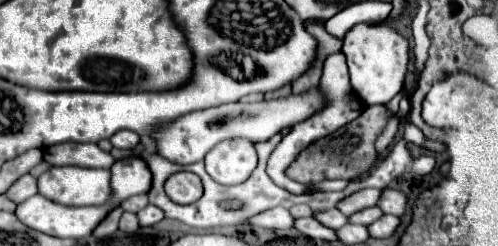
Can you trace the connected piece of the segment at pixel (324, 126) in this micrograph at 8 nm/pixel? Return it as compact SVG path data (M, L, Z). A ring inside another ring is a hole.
M342 52L334 53L326 58L323 65L322 78L320 78L320 92L328 98L326 104L324 104L324 108L320 110L320 114L312 114L310 118L306 118L306 120L294 124L294 126L290 128L290 132L282 138L282 142L276 146L276 150L272 152L272 156L270 156L270 160L268 160L268 176L274 180L274 184L278 184L280 188L284 188L284 190L288 190L288 192L292 192L292 194L302 194L302 192L308 190L341 191L345 189L349 183L348 180L343 179L324 180L319 183L319 186L311 185L307 187L294 180L290 180L290 178L286 176L286 170L288 170L288 166L296 160L298 152L302 152L308 144L312 144L312 142L316 142L316 140L320 140L320 138L332 134L332 132L338 130L340 126L344 126L344 124L356 120L356 118L362 114L364 104L362 104L362 100L354 100L354 90L348 86L348 66Z

